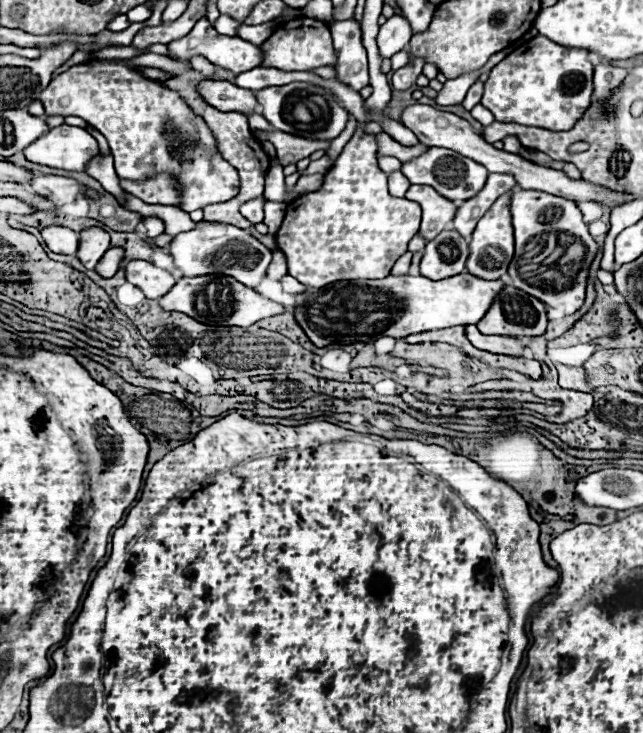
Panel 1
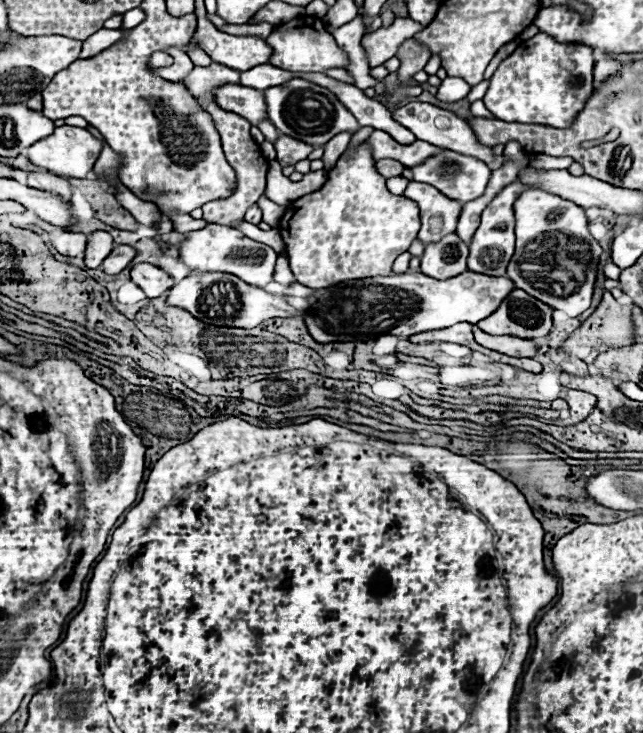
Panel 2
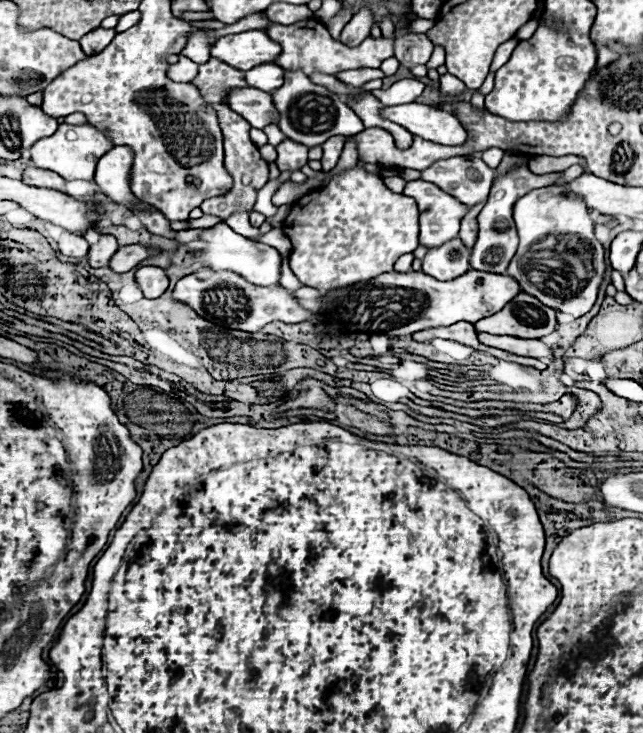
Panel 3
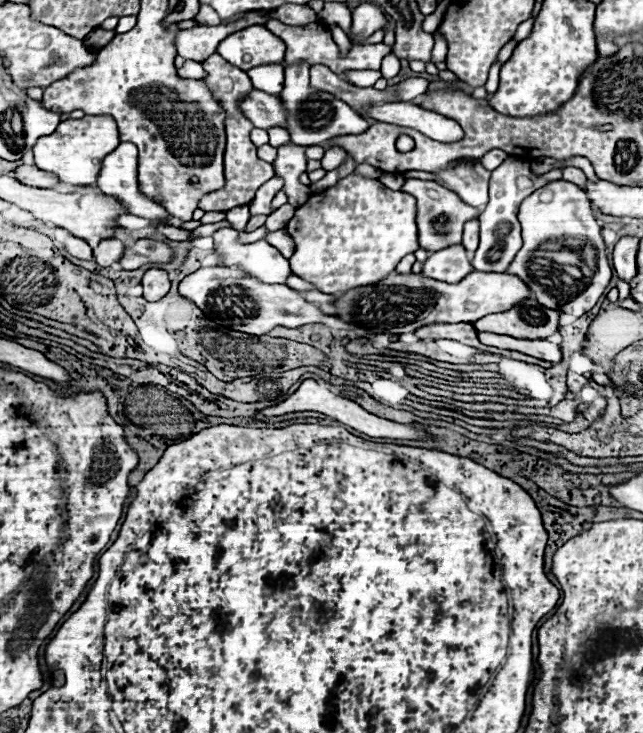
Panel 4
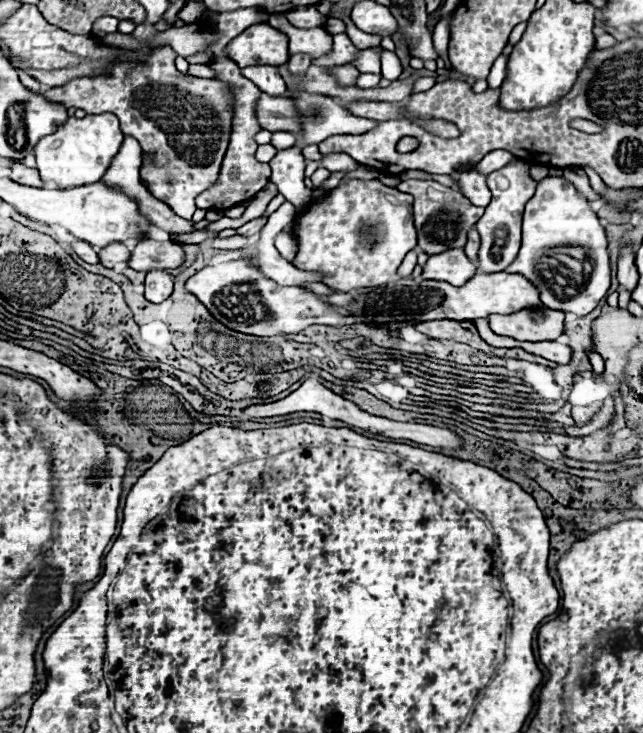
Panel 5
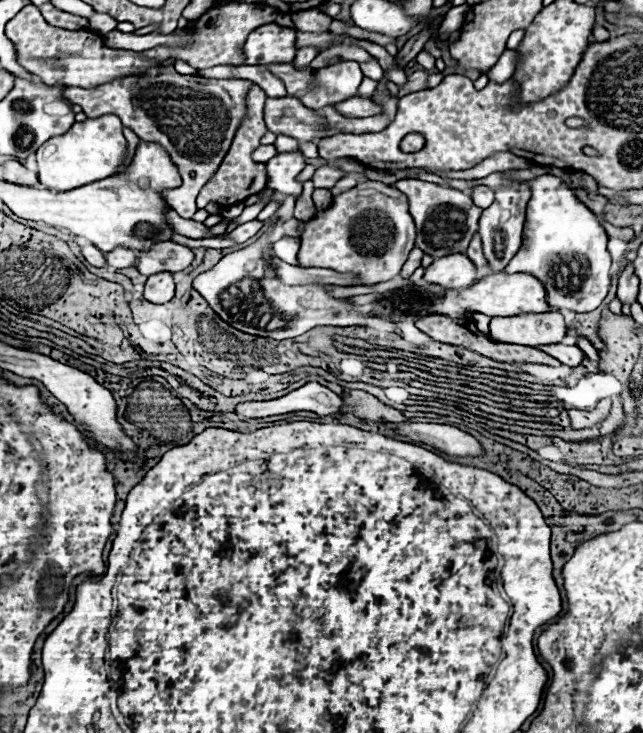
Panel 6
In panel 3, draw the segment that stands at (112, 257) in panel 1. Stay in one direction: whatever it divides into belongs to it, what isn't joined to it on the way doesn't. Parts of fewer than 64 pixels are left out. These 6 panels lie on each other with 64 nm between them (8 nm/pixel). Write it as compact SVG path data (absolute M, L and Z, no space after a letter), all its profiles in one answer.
M144 244L120 246L108 266L110 266L114 272L122 274L122 272L128 272L128 270L136 268L142 260L146 260L146 258L150 258L150 256L158 256L158 254L162 254L160 248L148 248L148 246L144 246Z

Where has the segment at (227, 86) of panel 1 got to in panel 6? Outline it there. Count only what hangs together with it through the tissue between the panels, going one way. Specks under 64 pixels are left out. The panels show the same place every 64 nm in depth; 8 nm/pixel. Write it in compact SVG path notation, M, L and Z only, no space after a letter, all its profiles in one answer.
M284 96L282 100L266 100L264 120L268 132L286 134L296 138L298 142L314 142L320 140L326 130L326 120L316 114L316 110L306 108L294 96Z

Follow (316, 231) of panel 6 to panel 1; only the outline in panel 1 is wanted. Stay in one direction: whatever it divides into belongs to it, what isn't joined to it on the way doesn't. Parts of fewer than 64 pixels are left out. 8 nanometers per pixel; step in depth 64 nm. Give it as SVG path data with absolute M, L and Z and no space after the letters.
M358 124L352 140L344 146L338 160L326 172L324 184L320 190L304 194L288 204L284 222L276 232L280 250L288 258L288 274L294 276L304 286L322 288L338 280L366 280L366 278L384 278L390 274L390 268L408 250L408 242L418 234L420 228L420 208L418 204L396 198L388 194L386 174L376 164L376 140L374 134L362 132L364 124Z

